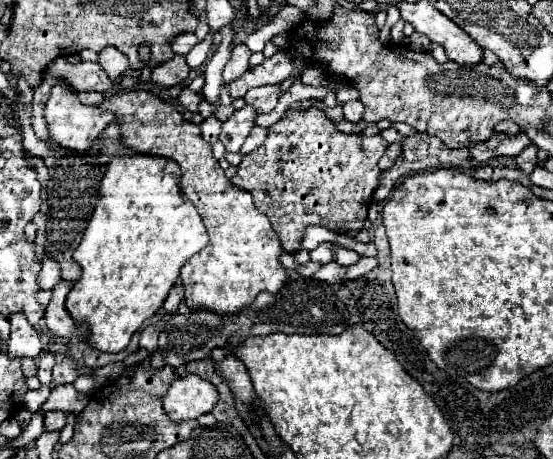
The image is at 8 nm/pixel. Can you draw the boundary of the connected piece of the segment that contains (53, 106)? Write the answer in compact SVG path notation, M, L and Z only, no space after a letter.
M58 78L56 86L52 88L52 96L46 104L46 112L44 118L48 122L50 128L50 138L60 144L62 148L68 150L80 150L80 152L88 152L92 142L96 140L96 136L110 124L114 122L114 114L102 110L100 106L90 106L90 104L82 104L78 90L72 88L72 84L66 78Z

